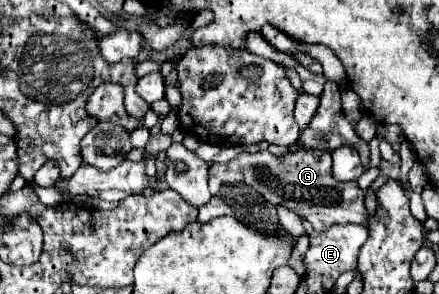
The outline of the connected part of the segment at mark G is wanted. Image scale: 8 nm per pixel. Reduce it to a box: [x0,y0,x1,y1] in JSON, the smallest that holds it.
[208,151,376,233]

